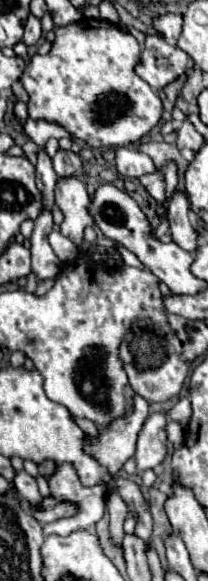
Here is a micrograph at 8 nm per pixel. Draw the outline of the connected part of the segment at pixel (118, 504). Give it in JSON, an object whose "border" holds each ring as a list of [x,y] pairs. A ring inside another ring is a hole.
{"border":[[[109,493],[109,497],[107,497],[107,509],[109,509],[109,515],[111,515],[109,529],[111,529],[113,543],[121,545],[121,535],[125,535],[123,533],[123,521],[125,521],[129,509],[127,509],[125,501],[117,493]]]}

